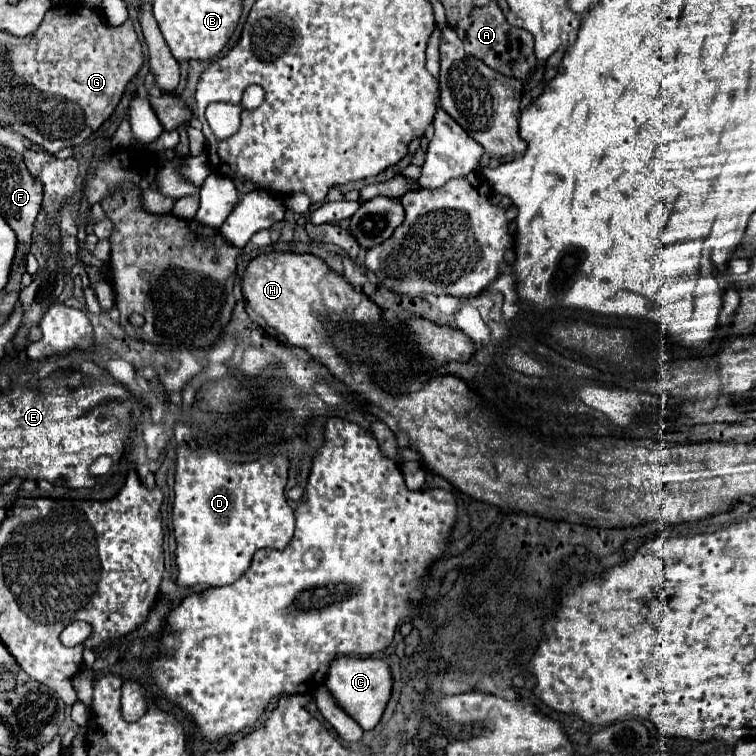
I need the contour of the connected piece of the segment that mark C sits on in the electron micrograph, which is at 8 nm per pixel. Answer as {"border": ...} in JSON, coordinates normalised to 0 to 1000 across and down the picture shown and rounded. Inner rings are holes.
{"border":[[[446,869],[438,874],[430,909],[443,925],[443,930],[464,948],[470,951],[478,964],[493,964],[517,919],[517,888],[515,880],[504,872],[475,872],[475,869]]]}

